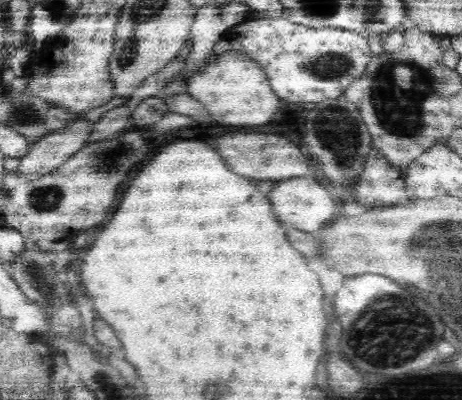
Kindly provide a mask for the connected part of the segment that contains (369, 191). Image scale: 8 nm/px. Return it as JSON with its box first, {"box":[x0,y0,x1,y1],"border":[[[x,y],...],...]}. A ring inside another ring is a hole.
{"box":[354,150,409,207],"border":[[[374,150],[364,163],[362,175],[358,177],[354,197],[358,203],[368,207],[396,205],[398,199],[404,197],[404,191],[409,191],[404,189],[406,187],[404,181],[402,171],[392,167],[384,155]]]}

